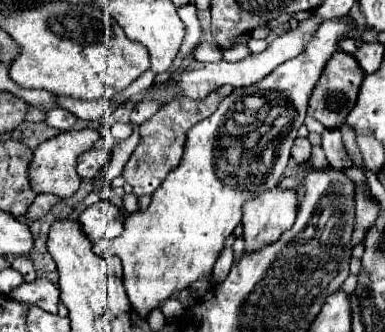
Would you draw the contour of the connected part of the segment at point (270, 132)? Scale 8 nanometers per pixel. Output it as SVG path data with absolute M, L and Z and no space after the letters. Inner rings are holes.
M323 20L303 52L283 62L263 82L235 88L215 114L187 134L187 152L181 164L167 174L151 198L149 208L131 212L125 230L111 240L109 252L123 262L123 286L131 306L147 316L175 290L207 276L225 246L225 238L241 222L245 200L279 184L291 156L293 140L305 120L305 106L327 62L339 52L339 42L355 30L347 20ZM259 96L271 98L261 102Z

